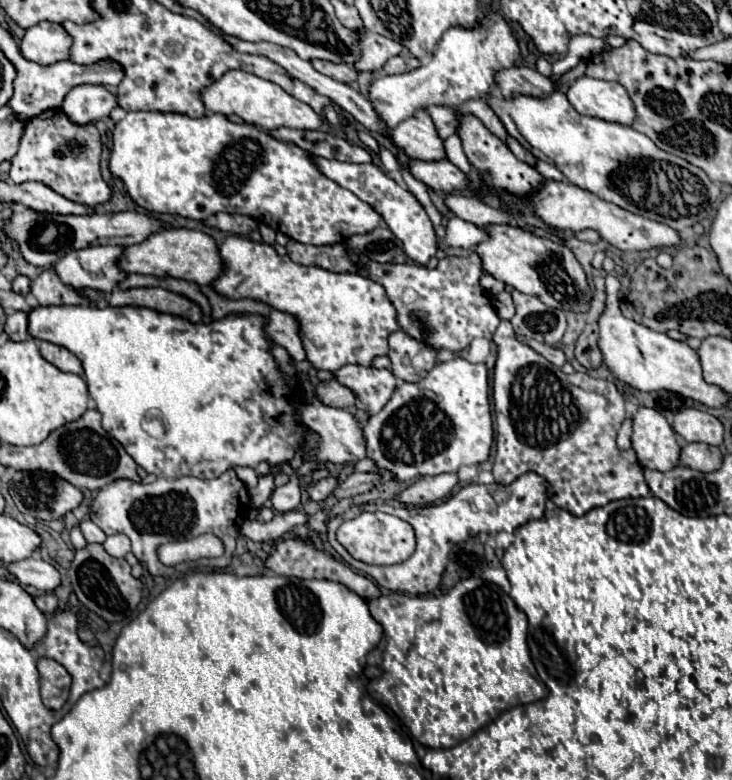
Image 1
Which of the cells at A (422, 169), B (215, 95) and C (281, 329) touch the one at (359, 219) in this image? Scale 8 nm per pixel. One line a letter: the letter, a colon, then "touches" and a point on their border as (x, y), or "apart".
A: apart
B: touches (256, 125)
C: apart

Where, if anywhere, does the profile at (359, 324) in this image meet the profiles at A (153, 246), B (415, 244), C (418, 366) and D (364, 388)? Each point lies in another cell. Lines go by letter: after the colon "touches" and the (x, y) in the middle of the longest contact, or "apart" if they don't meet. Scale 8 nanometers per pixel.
A: touches (221, 265)
B: apart
C: touches (387, 341)
D: touches (351, 363)

